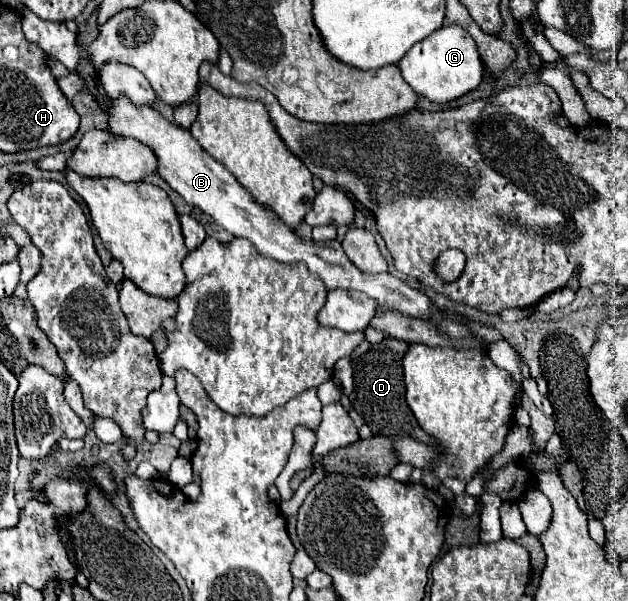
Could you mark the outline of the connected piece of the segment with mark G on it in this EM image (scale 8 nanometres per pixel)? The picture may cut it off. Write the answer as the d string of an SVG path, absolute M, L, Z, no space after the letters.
M446 24L422 42L414 44L414 48L402 56L398 68L404 80L416 90L416 94L426 96L436 104L452 102L482 82L482 60L478 58L476 44L470 34L456 24Z

